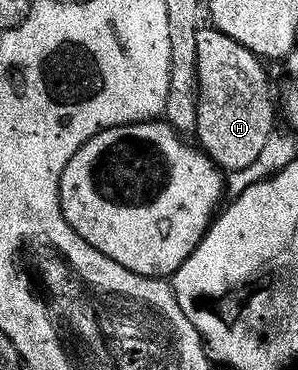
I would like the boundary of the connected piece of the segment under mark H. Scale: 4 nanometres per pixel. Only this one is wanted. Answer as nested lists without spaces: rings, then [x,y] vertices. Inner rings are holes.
[[[213,25],[201,28],[196,37],[198,66],[198,134],[201,150],[223,172],[243,171],[260,157],[268,137],[276,134],[274,99],[266,80],[263,60],[244,45],[232,41]]]

